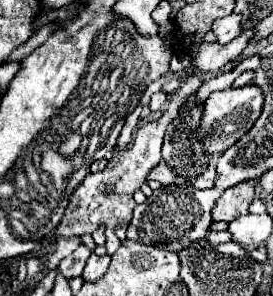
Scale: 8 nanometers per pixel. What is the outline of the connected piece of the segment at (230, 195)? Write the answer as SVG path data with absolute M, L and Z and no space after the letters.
M245 180L245 184L227 188L213 206L213 220L231 222L237 216L247 214L247 208L253 202L253 186L255 186L255 180Z

